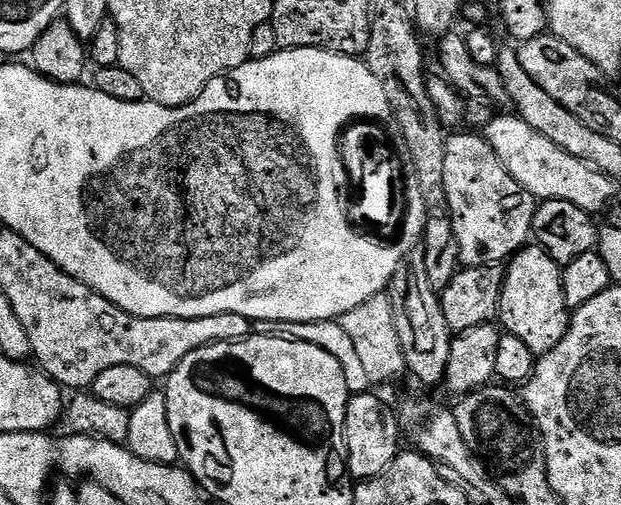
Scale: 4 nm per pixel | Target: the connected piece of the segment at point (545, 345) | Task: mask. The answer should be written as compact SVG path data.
M539 245L521 247L506 267L504 288L500 298L499 326L507 334L520 338L539 357L550 353L562 341L562 337L566 337L569 318L570 308L564 296L561 264L556 263L554 257L550 257L550 253L543 251Z

